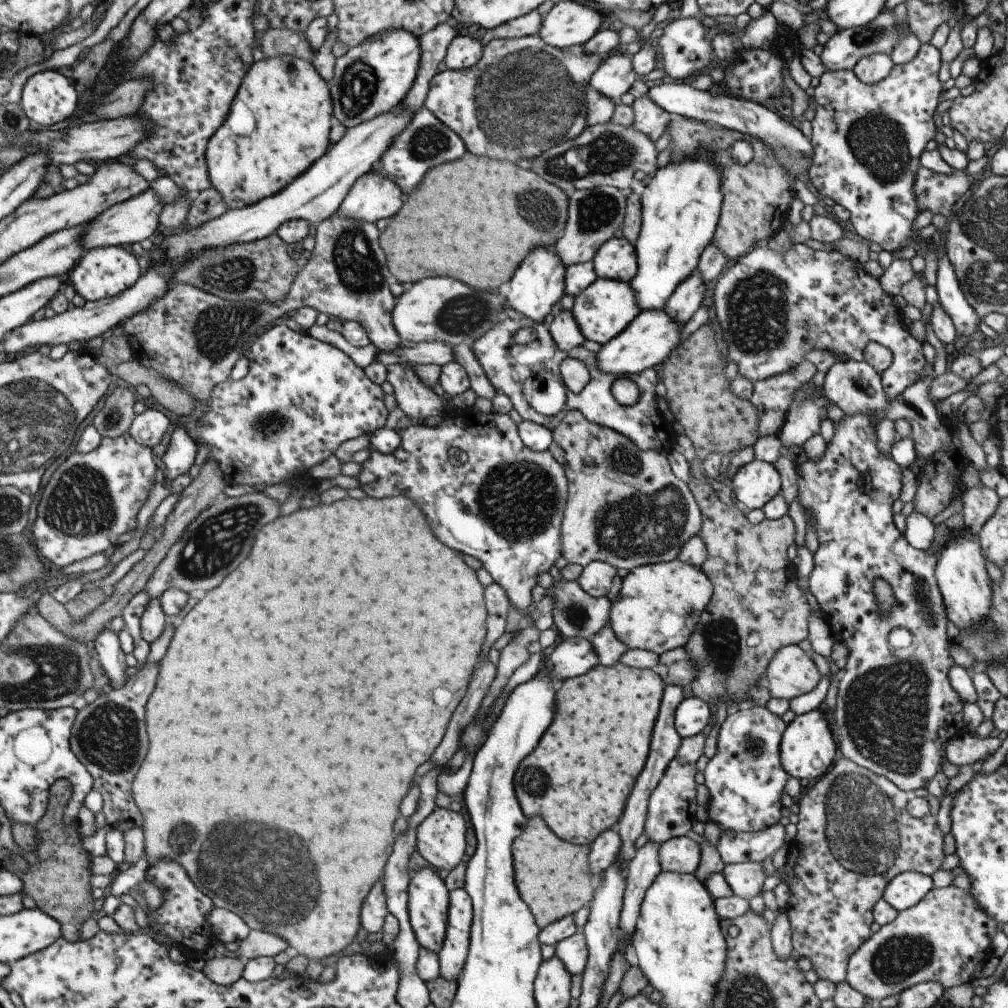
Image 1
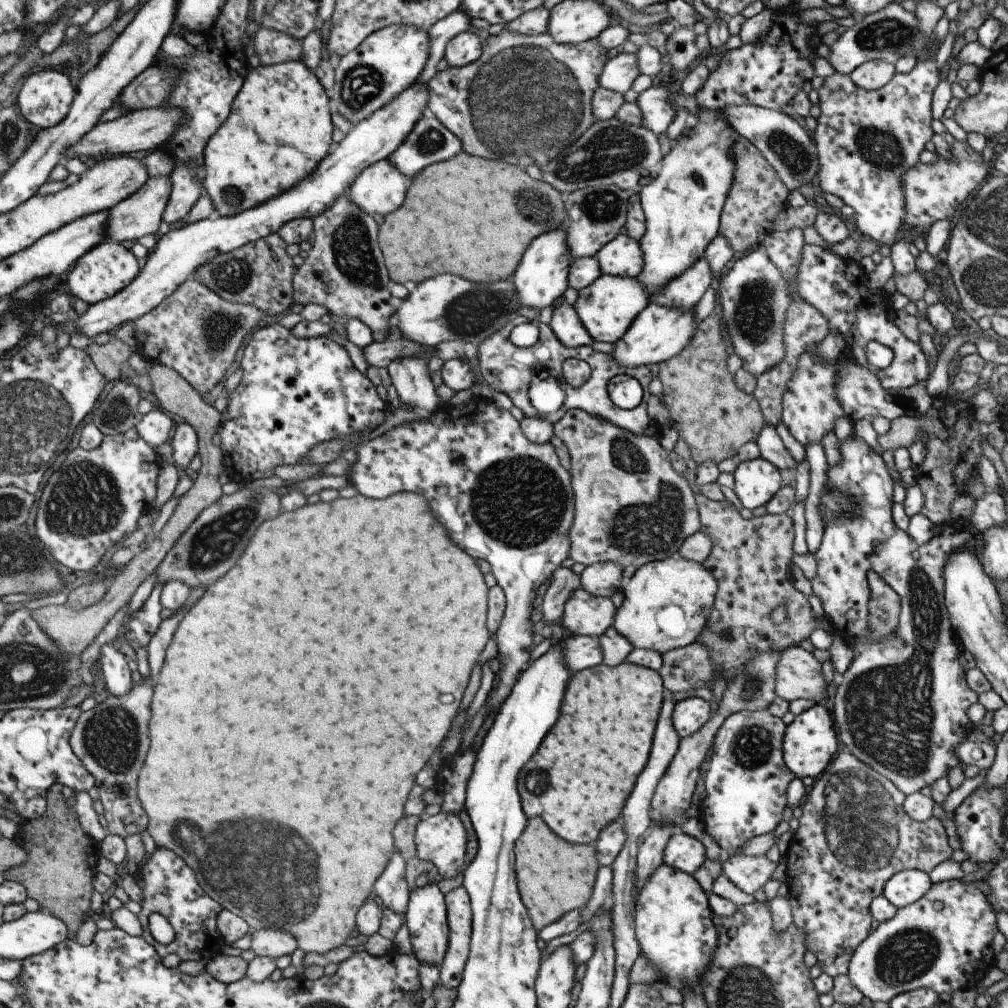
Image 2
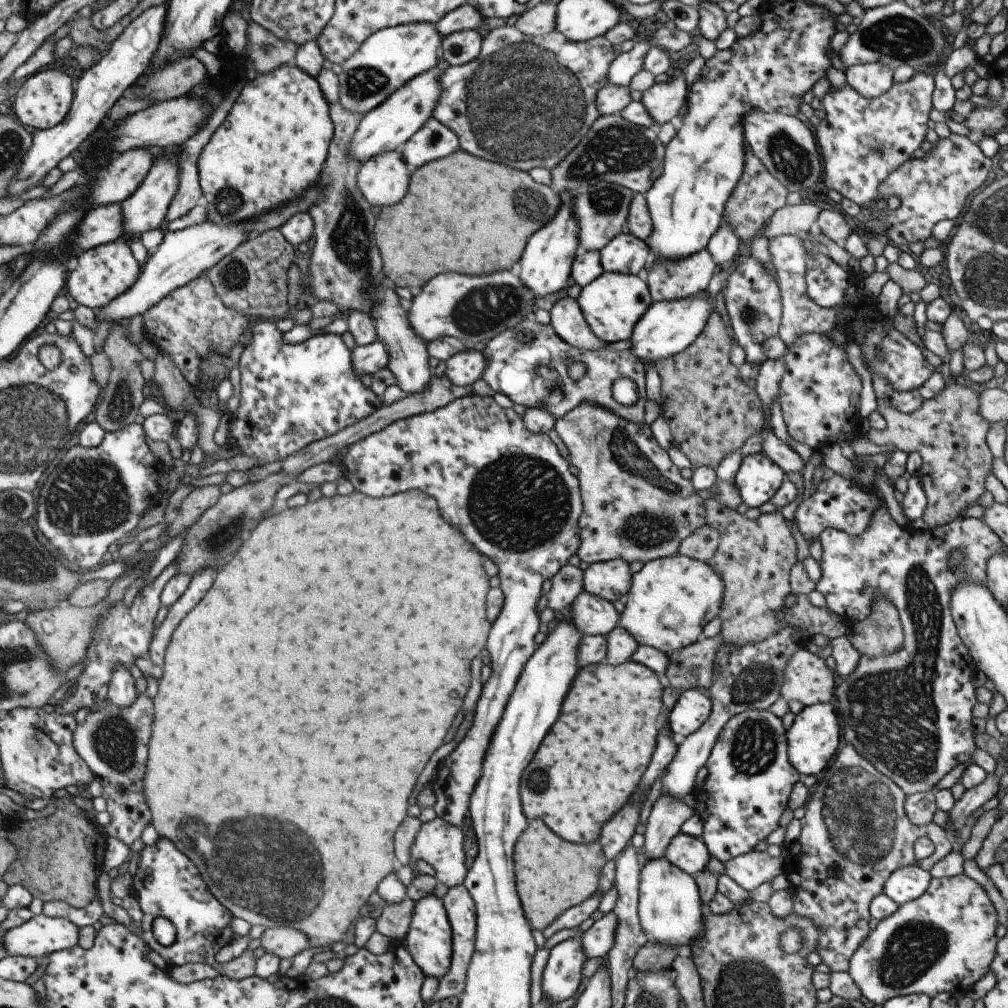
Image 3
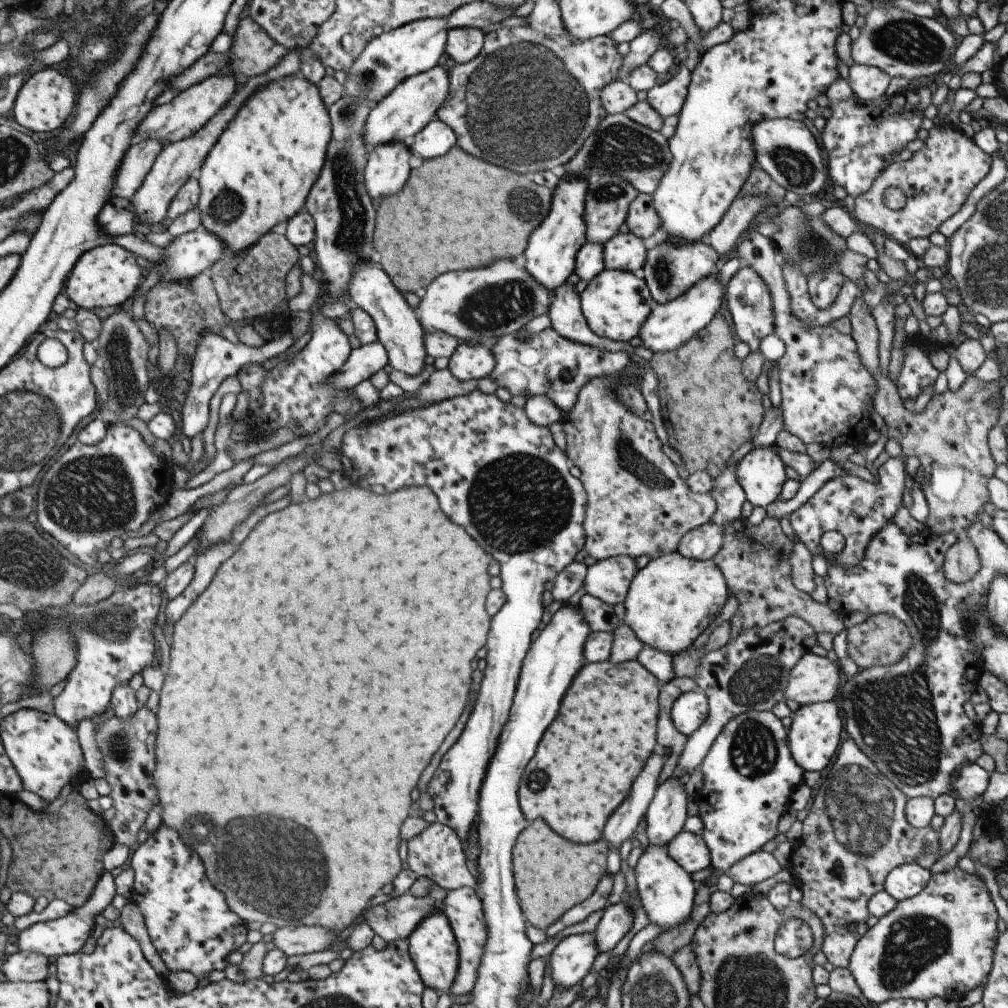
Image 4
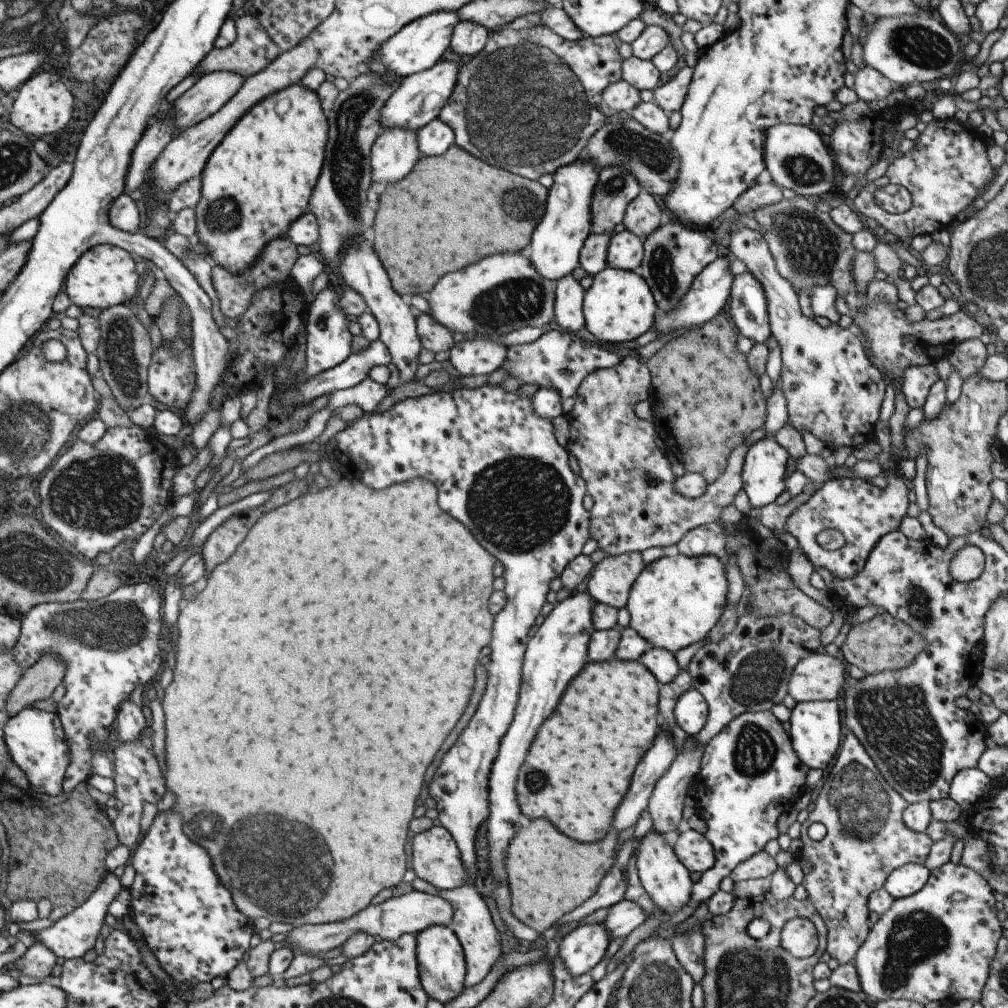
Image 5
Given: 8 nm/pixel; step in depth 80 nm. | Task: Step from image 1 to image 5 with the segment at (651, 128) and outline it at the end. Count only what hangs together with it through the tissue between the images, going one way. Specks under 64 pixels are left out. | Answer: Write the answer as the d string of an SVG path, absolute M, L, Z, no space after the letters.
M683 66L675 76L667 80L665 84L652 90L652 102L665 113L670 114L674 110L680 110L685 98L689 83L692 79L692 68Z

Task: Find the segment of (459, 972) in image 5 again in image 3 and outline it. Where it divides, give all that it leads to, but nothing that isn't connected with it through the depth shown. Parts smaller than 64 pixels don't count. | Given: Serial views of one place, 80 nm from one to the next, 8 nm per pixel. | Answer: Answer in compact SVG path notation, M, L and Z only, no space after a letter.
M431 893L415 900L408 926L402 942L406 952L413 958L413 962L419 966L424 976L441 978L449 970L451 958L451 931L442 898Z

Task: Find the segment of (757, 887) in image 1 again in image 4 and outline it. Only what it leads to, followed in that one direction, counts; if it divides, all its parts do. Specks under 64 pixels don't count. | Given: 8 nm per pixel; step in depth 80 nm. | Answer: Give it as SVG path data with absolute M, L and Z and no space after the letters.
M755 851L732 864L725 873L734 883L753 886L780 871L779 864L771 853Z

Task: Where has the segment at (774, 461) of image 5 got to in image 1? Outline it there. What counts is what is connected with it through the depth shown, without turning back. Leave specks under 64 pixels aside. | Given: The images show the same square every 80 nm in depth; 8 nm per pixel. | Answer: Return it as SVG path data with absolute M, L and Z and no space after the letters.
M754 458L733 473L729 486L735 498L751 510L780 492L780 476L771 463Z

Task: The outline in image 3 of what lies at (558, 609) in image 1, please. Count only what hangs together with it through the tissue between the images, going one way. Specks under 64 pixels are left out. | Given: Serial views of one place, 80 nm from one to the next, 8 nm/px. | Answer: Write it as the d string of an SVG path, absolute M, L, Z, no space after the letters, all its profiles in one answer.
M581 590L565 611L567 620L579 630L579 634L606 636L619 621L618 613L612 604Z

